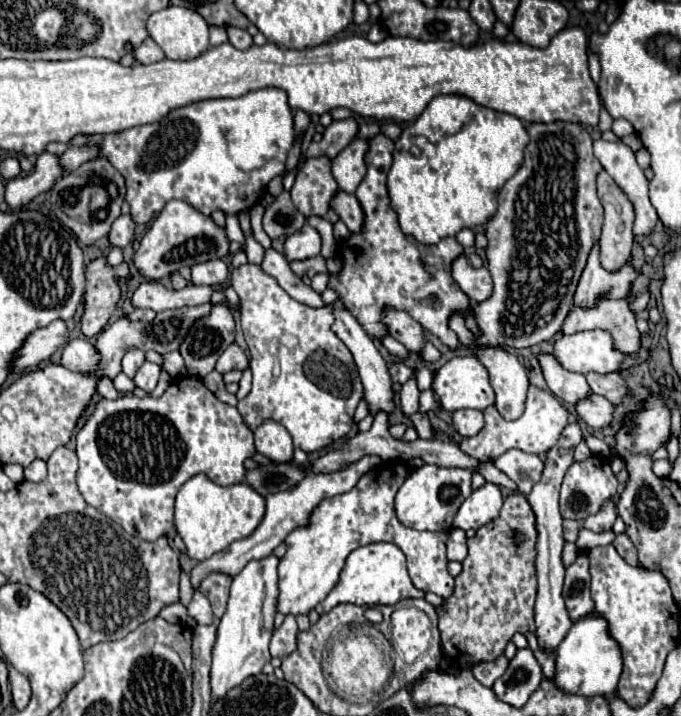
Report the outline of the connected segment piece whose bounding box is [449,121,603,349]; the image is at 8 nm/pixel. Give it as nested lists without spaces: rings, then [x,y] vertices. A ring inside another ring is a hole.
[[[553,121],[553,123],[531,123],[527,127],[529,131],[529,145],[525,147],[525,157],[523,157],[523,165],[519,167],[519,171],[503,185],[503,189],[499,191],[499,205],[497,205],[497,213],[485,223],[485,235],[489,239],[487,245],[487,269],[491,273],[491,281],[493,281],[493,291],[485,301],[471,301],[467,311],[453,311],[449,315],[449,329],[455,331],[459,343],[463,347],[503,347],[503,349],[525,349],[525,347],[533,347],[541,341],[549,341],[553,339],[559,331],[561,325],[567,317],[567,313],[573,307],[573,295],[575,289],[579,285],[579,279],[583,275],[587,257],[593,249],[593,245],[599,241],[601,235],[601,225],[603,225],[603,205],[599,203],[597,197],[597,175],[603,171],[603,165],[597,161],[597,157],[593,155],[593,137],[589,135],[589,131],[585,127],[581,127],[579,123],[567,123],[567,121]],[[467,317],[473,317],[477,323],[477,331],[479,335],[475,335],[469,327],[467,327]]]

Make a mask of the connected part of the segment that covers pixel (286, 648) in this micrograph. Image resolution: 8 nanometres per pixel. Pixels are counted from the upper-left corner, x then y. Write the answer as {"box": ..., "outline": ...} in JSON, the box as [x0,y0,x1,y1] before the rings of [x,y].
{"box":[271,615,297,657],"outline":[[[287,615],[283,625],[273,633],[273,639],[271,639],[271,655],[273,657],[285,657],[289,655],[295,647],[297,647],[297,621],[293,615]]]}

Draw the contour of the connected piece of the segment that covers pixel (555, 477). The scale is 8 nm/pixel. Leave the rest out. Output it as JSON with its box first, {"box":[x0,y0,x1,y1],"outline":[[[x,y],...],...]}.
{"box":[527,423,583,649],"outline":[[[569,423],[557,445],[549,449],[545,455],[545,469],[541,479],[535,483],[533,491],[529,493],[527,501],[531,503],[535,517],[537,517],[537,529],[539,529],[539,541],[537,541],[537,579],[539,579],[539,591],[537,591],[537,601],[535,601],[535,623],[537,623],[537,639],[541,649],[557,649],[557,645],[563,641],[567,631],[571,629],[573,621],[567,613],[561,589],[563,589],[563,577],[565,577],[565,565],[561,561],[563,553],[563,517],[559,513],[559,487],[563,481],[565,471],[573,463],[573,449],[577,443],[583,439],[583,431],[579,423]]]}

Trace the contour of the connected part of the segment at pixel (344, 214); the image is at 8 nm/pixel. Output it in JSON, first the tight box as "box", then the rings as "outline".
{"box":[331,191,365,233],"outline":[[[339,191],[335,195],[335,201],[331,201],[331,207],[337,211],[337,215],[349,227],[351,233],[361,233],[363,231],[365,213],[363,213],[363,207],[359,205],[359,201],[357,201],[355,195]]]}

